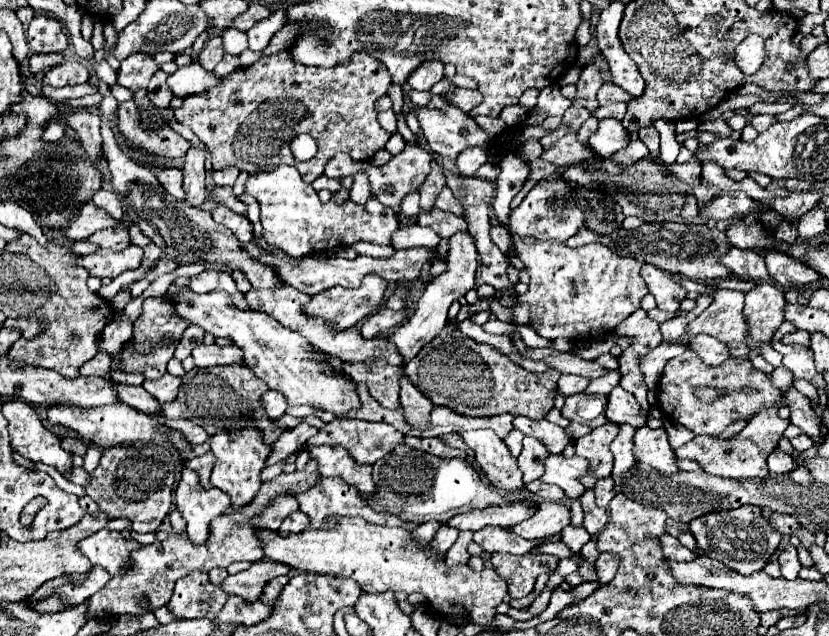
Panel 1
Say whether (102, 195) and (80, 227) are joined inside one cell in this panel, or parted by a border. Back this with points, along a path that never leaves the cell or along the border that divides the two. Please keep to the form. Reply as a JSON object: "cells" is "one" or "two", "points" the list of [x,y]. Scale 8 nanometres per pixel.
{"cells":"two","points":[[92,201],[97,205],[97,208],[100,208],[101,210],[108,212],[109,216],[113,217],[113,220],[116,220],[120,223]]}

